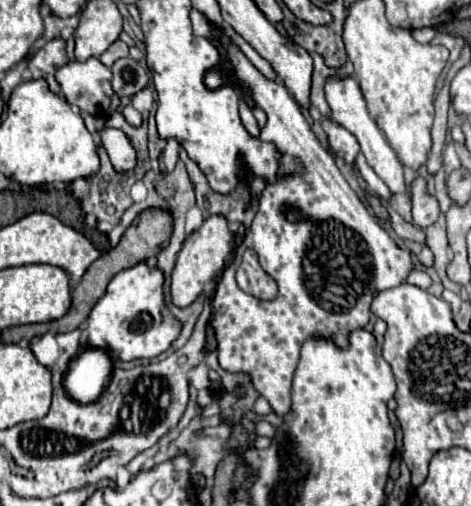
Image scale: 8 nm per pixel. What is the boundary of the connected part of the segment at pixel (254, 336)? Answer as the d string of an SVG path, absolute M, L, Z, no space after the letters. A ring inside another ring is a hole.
M214 27L214 37L224 47L226 65L224 69L208 71L206 85L218 89L226 83L238 83L250 91L256 107L268 117L260 139L272 143L280 153L278 175L284 177L268 183L262 191L254 221L242 245L236 247L232 263L222 273L212 299L212 327L216 329L220 367L250 375L256 391L272 405L276 415L284 417L290 409L292 377L302 343L320 337L332 339L338 347L346 349L348 335L366 327L374 295L404 283L414 265L410 251L402 249L376 223L350 189L336 159L310 131L308 121L286 87L262 75L220 27ZM246 249L258 253L262 269L278 283L280 293L274 301L254 299L238 287L236 269Z

